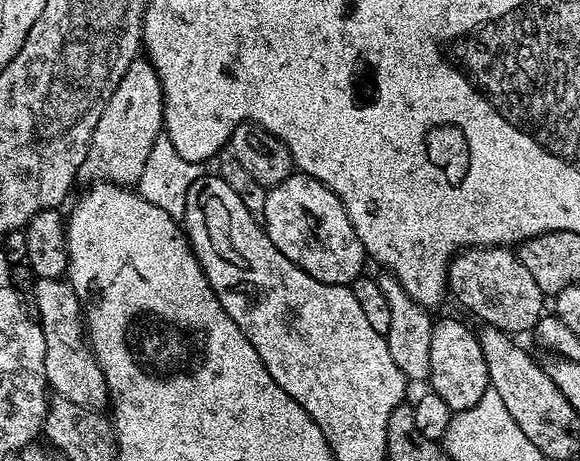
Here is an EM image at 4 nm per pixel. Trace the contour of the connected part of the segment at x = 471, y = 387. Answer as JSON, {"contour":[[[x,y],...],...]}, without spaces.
{"contour":[[[452,316],[446,317],[445,320],[437,319],[433,323],[430,334],[430,374],[428,380],[431,391],[436,392],[438,398],[442,398],[442,402],[446,402],[446,406],[450,406],[453,414],[462,410],[470,410],[470,406],[474,406],[474,402],[478,402],[478,398],[482,398],[482,394],[490,386],[486,358],[482,358],[479,335],[475,331],[471,332],[462,321],[455,320]]]}

